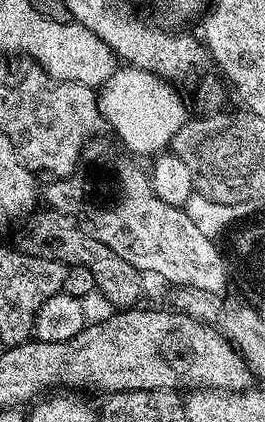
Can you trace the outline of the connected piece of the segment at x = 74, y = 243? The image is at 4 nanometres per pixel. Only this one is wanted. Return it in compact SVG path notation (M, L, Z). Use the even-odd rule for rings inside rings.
M43 207L30 214L25 224L27 226L17 241L17 247L22 253L41 259L66 262L68 266L87 267L95 280L96 290L99 293L103 292L104 299L111 307L135 307L140 304L139 296L143 293L144 274L137 267L121 259L112 248L87 235L69 215L62 214L57 209Z

